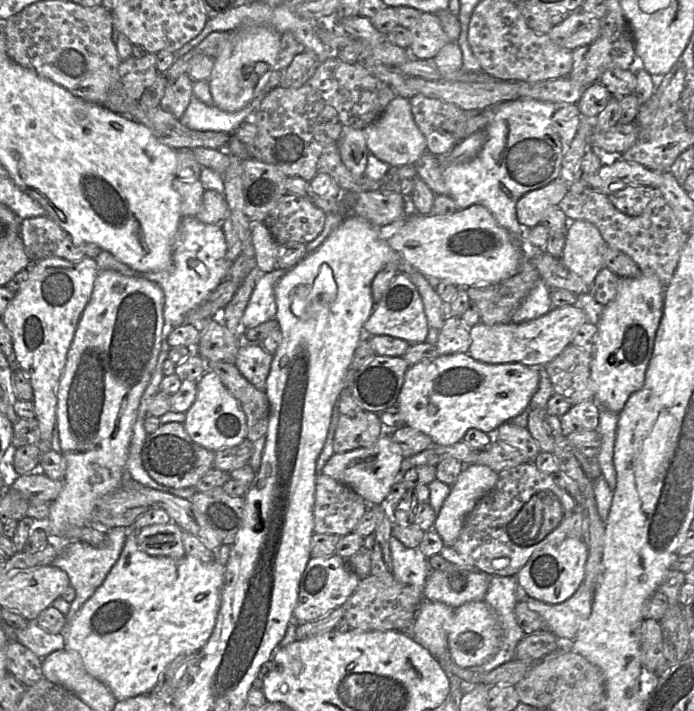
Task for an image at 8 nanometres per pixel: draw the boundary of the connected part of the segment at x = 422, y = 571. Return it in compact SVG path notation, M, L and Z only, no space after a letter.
M391 534L389 548L394 578L398 582L416 586L423 591L431 569L428 559L419 547L408 548Z

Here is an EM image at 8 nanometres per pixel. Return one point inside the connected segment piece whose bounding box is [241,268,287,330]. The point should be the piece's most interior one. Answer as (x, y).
(261, 307)

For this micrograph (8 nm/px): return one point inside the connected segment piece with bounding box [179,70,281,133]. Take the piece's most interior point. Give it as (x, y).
(199, 117)

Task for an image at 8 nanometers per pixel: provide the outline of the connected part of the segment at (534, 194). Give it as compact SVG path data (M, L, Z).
M558 177L543 188L524 194L516 204L518 222L523 228L540 224L545 211L556 207L569 190L569 184Z

